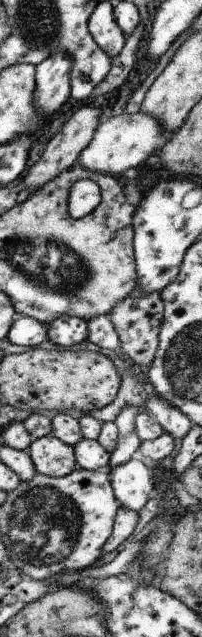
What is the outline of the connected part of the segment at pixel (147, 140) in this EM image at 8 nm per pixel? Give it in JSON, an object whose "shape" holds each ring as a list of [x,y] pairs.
{"shape":[[[122,112],[95,127],[93,138],[81,150],[76,163],[82,169],[111,175],[114,178],[130,174],[141,162],[147,162],[147,156],[156,154],[171,135],[171,132],[163,132],[163,126],[159,126],[159,122],[145,112]]]}

